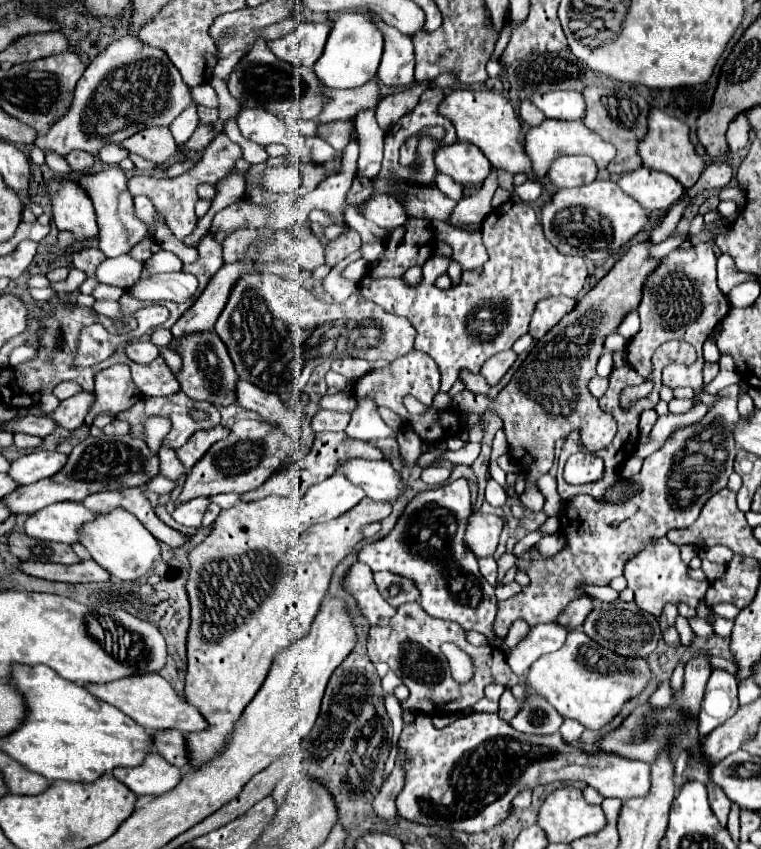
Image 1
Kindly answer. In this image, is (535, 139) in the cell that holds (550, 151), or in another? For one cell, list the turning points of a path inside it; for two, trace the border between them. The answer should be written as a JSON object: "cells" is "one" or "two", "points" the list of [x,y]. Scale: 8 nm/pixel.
{"cells":"one","points":[[546,141]]}

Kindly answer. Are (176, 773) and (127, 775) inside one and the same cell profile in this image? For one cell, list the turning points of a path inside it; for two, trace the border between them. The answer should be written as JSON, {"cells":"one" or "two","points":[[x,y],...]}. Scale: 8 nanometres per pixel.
{"cells":"one","points":[[151,776]]}

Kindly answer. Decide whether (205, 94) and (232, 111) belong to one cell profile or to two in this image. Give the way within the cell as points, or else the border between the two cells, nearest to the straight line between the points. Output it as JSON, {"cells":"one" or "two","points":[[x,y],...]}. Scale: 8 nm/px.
{"cells":"two","points":[[209,81],[210,85],[214,88],[214,90],[216,90],[216,93],[218,94],[218,98],[220,100],[219,110]]}

